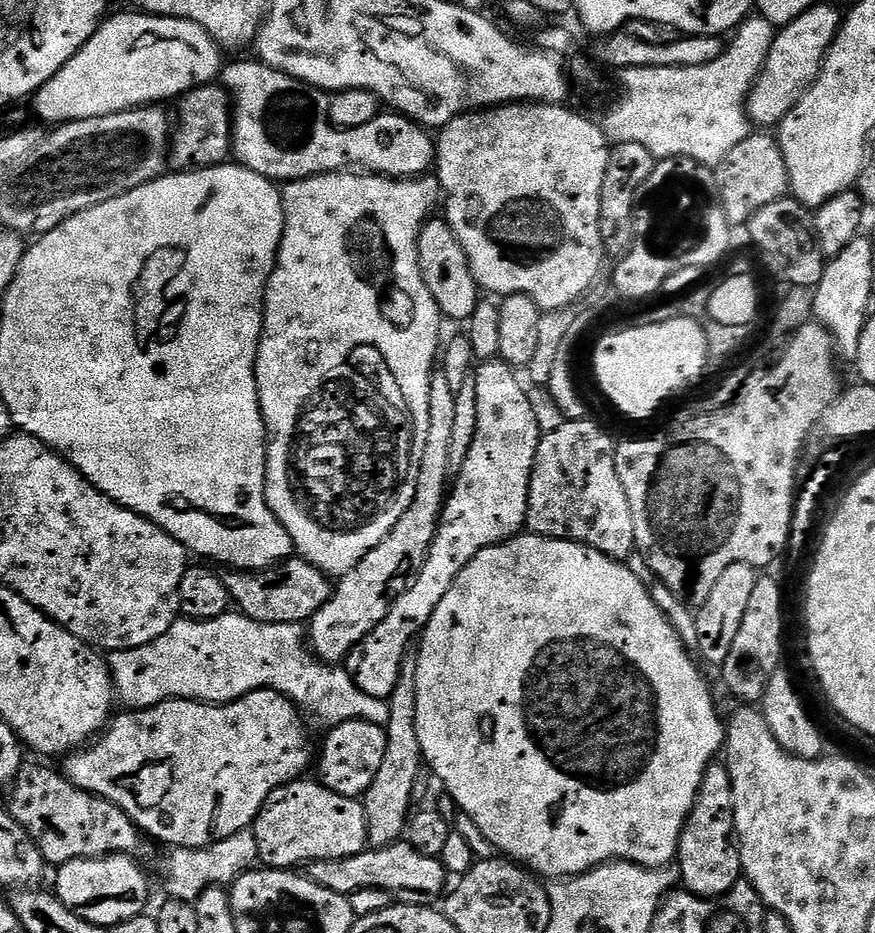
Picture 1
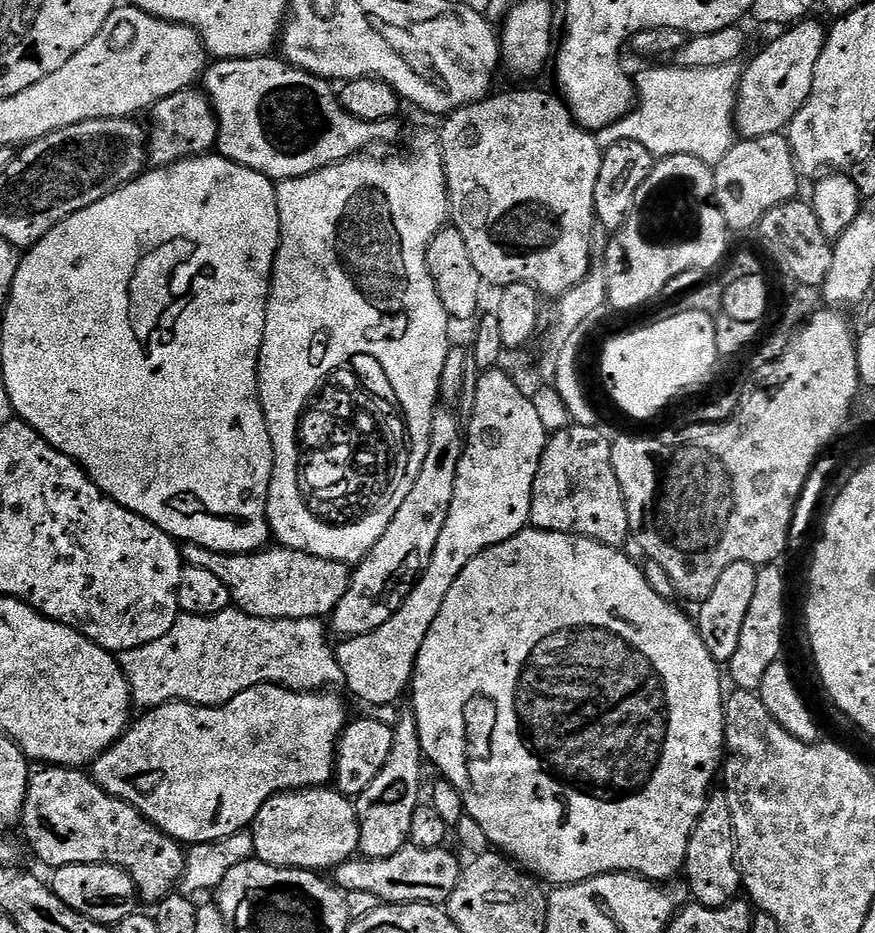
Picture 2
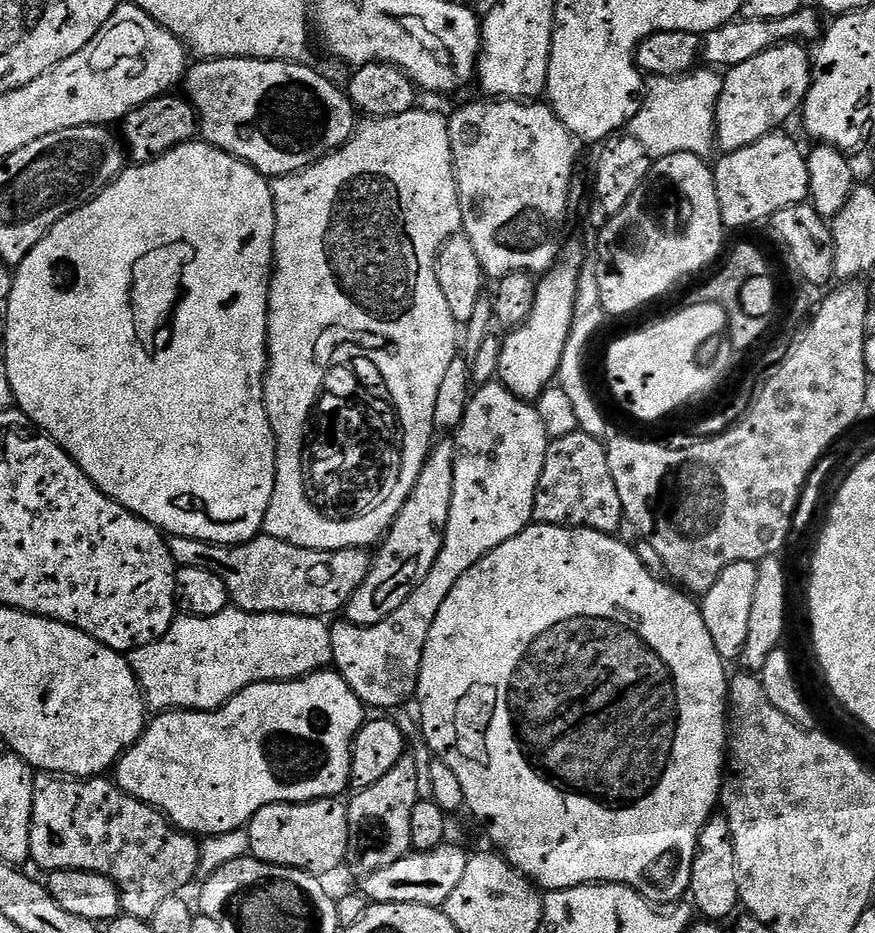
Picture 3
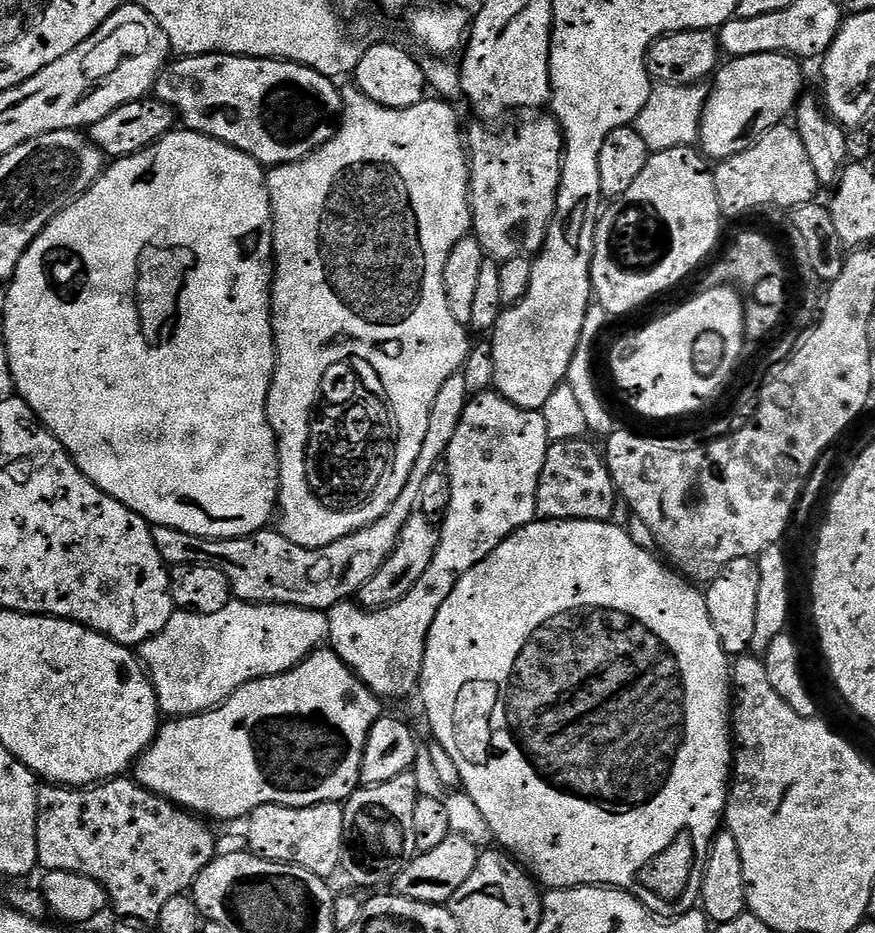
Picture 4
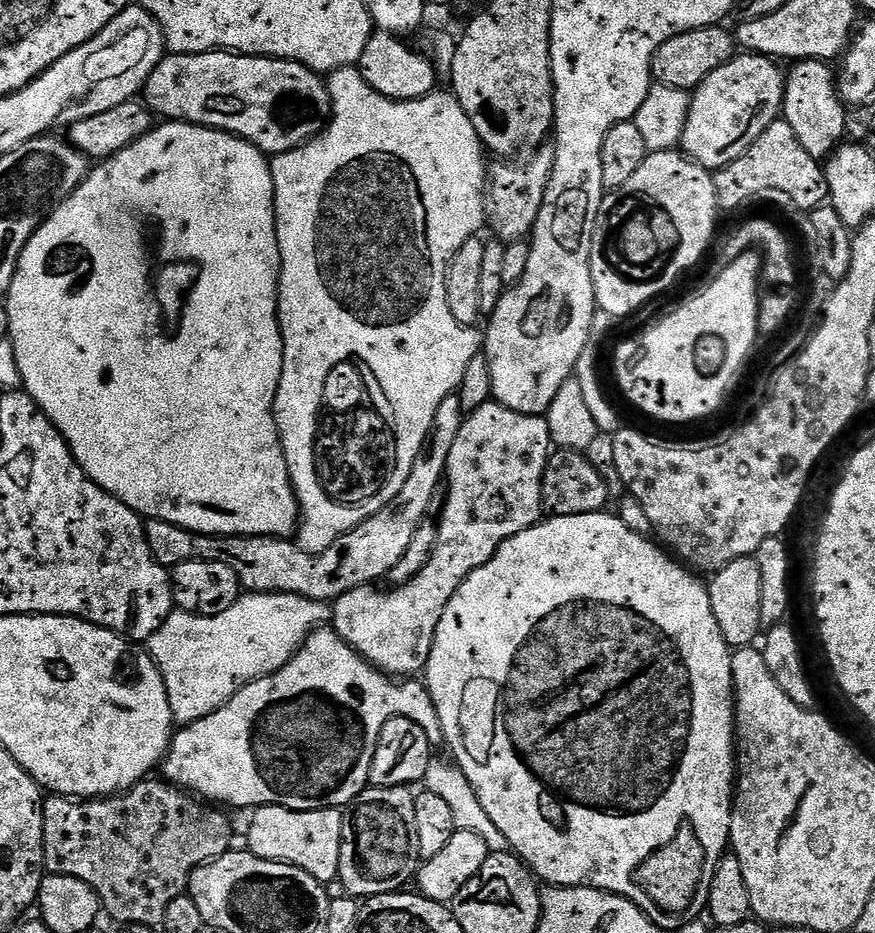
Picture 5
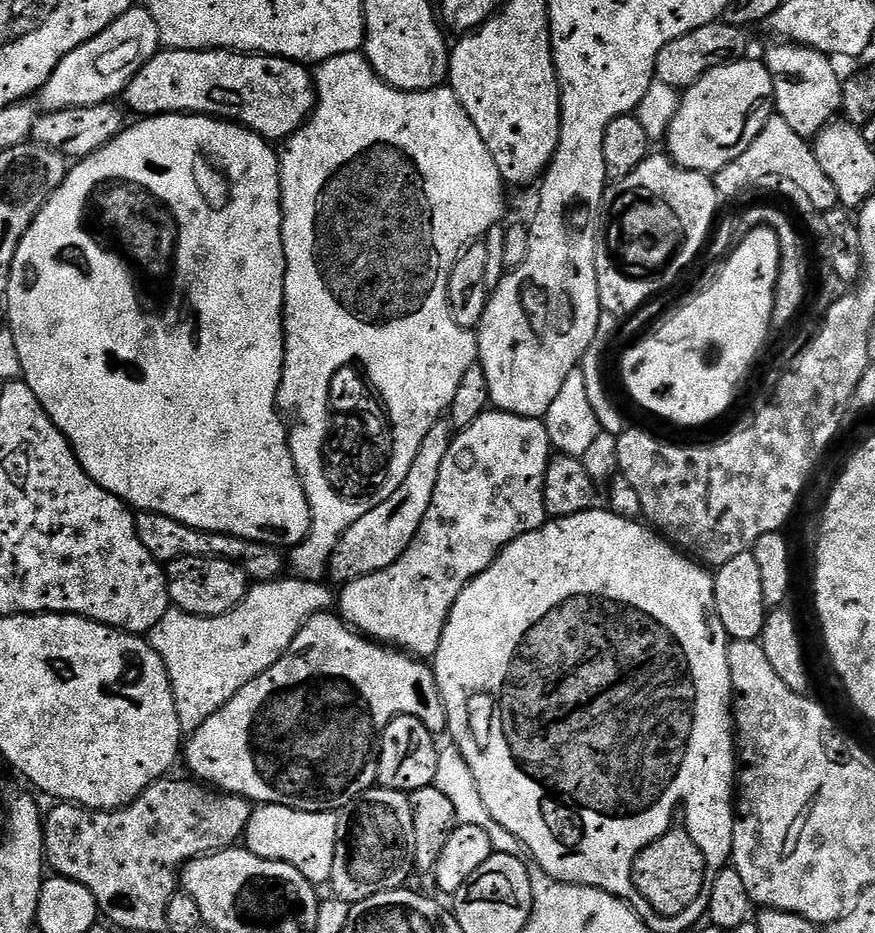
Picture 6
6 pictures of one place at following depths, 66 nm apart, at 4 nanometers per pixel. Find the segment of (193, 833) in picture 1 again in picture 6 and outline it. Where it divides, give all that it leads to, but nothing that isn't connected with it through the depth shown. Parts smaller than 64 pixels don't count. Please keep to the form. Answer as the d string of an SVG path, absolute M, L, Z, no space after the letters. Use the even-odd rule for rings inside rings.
M331 611L319 612L302 630L298 630L298 638L290 642L290 650L270 666L254 682L242 686L222 710L215 712L202 726L198 726L196 732L187 737L186 747L183 749L183 759L188 759L188 768L197 781L203 782L219 791L229 793L234 796L242 796L249 802L261 804L277 804L278 806L290 806L294 810L303 812L334 812L339 813L351 800L357 800L362 793L376 784L376 771L378 770L378 758L380 757L380 736L384 732L385 726L395 718L395 716L413 716L418 718L434 734L444 734L448 731L448 719L446 718L446 706L440 697L438 682L435 671L428 668L423 659L413 658L407 652L375 643L365 638L361 633L353 630L349 625L340 619L339 615Z

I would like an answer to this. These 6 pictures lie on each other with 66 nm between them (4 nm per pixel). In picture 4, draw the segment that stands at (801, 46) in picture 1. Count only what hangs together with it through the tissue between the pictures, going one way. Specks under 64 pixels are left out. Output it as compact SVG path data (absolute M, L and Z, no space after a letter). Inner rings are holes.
M783 52L737 56L729 59L715 73L714 79L711 81L711 84L713 83L712 92L710 88L704 102L698 141L703 155L709 161L719 162L734 154L742 154L742 150L746 150L755 140L762 138L762 134L766 134L766 130L785 123L793 115L802 95L800 87L804 84L804 72L800 68L803 68L801 61L797 60L795 56L785 56Z

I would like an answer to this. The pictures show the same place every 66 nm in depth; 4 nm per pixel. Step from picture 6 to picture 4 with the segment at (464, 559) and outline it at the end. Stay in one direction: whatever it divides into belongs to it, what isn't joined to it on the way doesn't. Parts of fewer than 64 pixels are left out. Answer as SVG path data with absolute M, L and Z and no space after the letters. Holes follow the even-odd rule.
M495 390L473 395L462 414L462 422L458 422L458 430L454 430L454 438L450 438L446 457L448 513L444 516L444 525L439 525L440 544L430 566L426 566L426 574L422 574L422 578L418 578L416 585L398 602L385 608L373 610L356 602L345 602L328 609L328 640L332 651L338 654L338 658L342 658L347 668L352 669L360 677L360 681L376 693L381 701L400 700L403 696L408 696L411 692L413 695L417 691L426 658L430 626L434 626L434 618L438 618L442 602L450 598L456 583L471 568L478 566L478 562L498 550L498 546L502 546L502 542L514 535L518 529L537 519L538 478L546 462L549 443L543 411L531 412L514 406L514 402L510 402Z

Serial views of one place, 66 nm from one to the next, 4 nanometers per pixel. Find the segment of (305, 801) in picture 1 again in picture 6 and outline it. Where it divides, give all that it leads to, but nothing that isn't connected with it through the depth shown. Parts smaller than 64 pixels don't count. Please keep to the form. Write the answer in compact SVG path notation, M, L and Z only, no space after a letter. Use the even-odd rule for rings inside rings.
M261 804L253 807L242 844L249 852L258 854L258 858L286 862L311 884L323 886L332 879L339 821L339 815L334 812L303 812L290 806Z

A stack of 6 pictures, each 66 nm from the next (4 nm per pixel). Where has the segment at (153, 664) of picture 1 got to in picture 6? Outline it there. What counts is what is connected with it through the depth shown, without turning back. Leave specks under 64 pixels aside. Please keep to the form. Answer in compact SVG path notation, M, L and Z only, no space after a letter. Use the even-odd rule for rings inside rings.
M284 579L253 583L239 606L221 616L191 616L175 606L169 607L162 622L152 628L150 643L168 671L181 733L196 732L242 686L270 670L290 650L290 642L298 638L298 630L310 618L329 611L337 603L337 593L331 592L327 583Z

